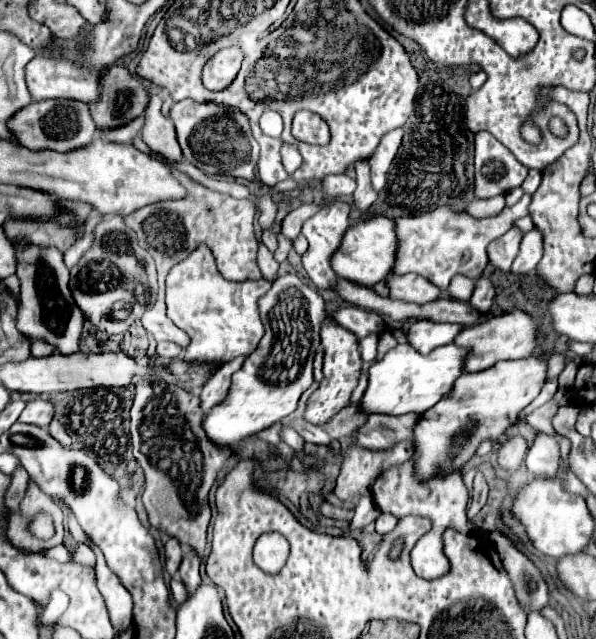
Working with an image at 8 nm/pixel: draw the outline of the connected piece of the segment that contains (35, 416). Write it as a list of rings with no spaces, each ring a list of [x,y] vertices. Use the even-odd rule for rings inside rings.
[[[34,399],[30,403],[26,403],[26,409],[20,413],[18,421],[20,423],[32,423],[38,427],[46,427],[54,417],[54,405],[46,399]]]

